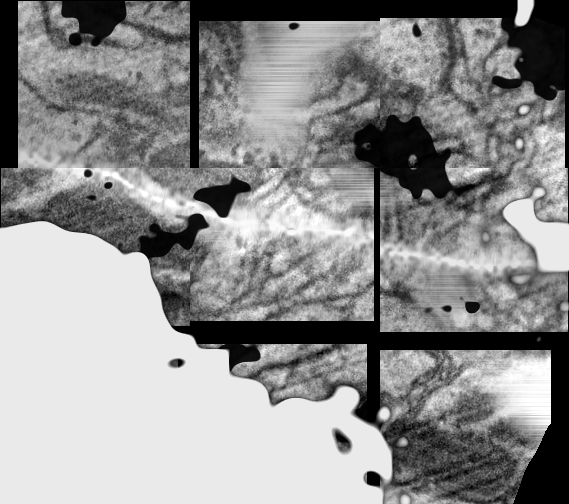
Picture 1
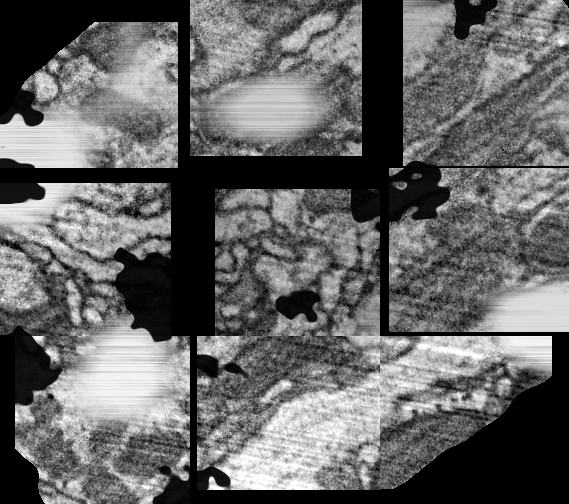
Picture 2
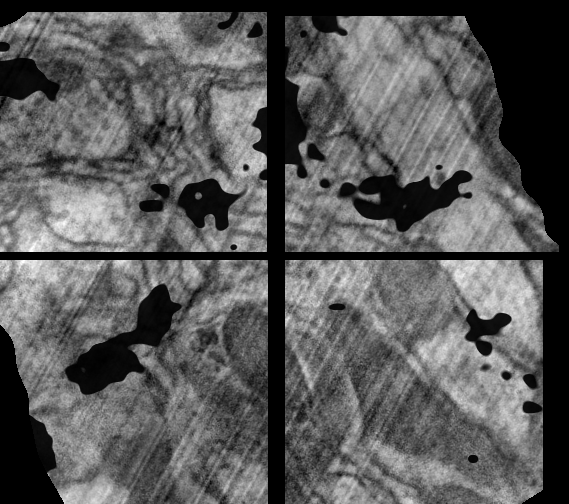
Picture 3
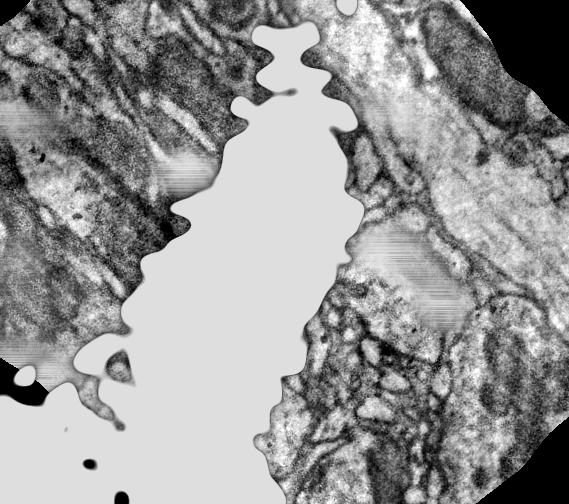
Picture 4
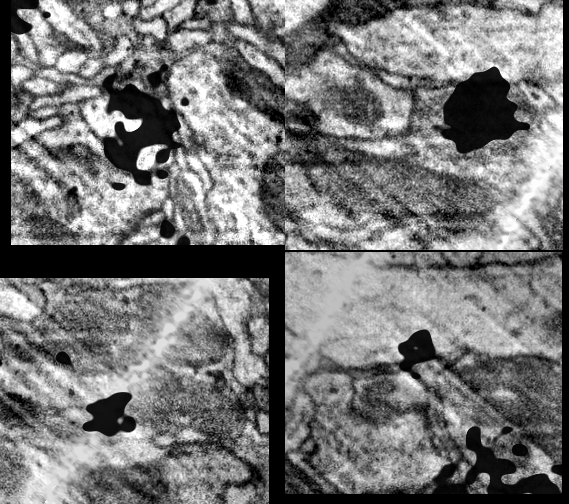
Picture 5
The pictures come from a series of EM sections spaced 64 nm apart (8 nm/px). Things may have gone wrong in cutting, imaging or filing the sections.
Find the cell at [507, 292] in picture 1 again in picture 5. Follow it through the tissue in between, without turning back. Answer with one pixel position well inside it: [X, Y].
[181, 40]

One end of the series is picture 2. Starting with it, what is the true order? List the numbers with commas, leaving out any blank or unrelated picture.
2, 4, 5, 3, 1

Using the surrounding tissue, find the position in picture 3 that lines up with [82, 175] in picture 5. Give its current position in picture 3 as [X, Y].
[79, 271]

